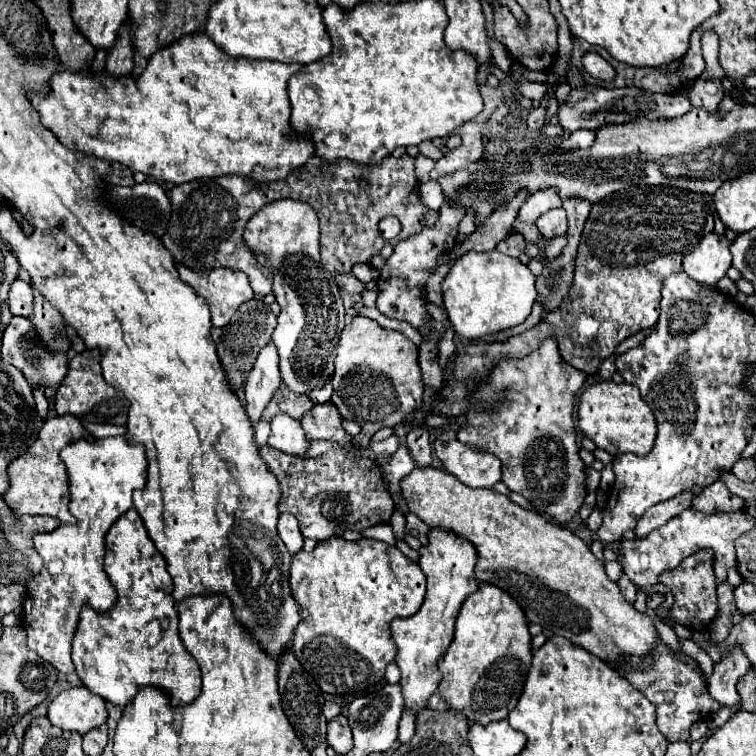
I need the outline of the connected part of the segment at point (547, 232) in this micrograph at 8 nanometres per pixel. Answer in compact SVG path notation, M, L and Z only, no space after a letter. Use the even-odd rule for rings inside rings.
M550 209L538 217L536 227L544 241L550 241L562 233L566 233L566 211L564 209Z

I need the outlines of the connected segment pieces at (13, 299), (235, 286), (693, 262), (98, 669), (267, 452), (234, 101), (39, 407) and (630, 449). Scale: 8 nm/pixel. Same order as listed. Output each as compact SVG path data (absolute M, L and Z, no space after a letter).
M16 279L14 285L10 285L8 307L12 315L20 317L28 317L32 313L32 287L22 279Z
M176 265L176 269L180 273L180 279L194 287L196 293L208 301L214 327L228 325L240 303L254 297L248 277L242 271L212 269L206 277L202 277L184 265Z
M708 233L698 247L684 257L682 269L702 285L716 285L730 269L730 263L730 241L724 235Z
M128 509L128 513L124 513L110 527L106 535L104 563L106 563L106 573L118 593L118 599L116 605L106 613L98 613L88 605L84 605L80 611L78 629L72 641L72 661L76 665L76 673L82 679L84 687L100 695L102 699L114 703L116 707L126 707L130 699L134 699L138 689L144 685L154 685L158 689L164 689L174 707L192 703L200 695L200 669L178 637L176 601L172 597L174 585L170 573L166 571L166 561L154 547L152 539L148 537L148 531L136 509Z
M332 401L322 405L314 405L300 419L306 437L326 439L340 445L340 449L330 449L314 459L298 459L284 455L270 445L260 447L260 457L266 461L268 469L276 475L282 497L278 501L280 513L292 513L300 521L300 531L304 537L314 541L324 541L328 537L340 537L346 529L366 529L380 523L390 523L394 501L386 489L382 469L378 463L362 453L356 453L352 445L352 437L342 427L342 415Z
M194 33L154 53L140 77L128 75L114 79L106 71L100 75L92 75L90 69L74 73L60 65L58 73L50 79L50 95L26 93L40 113L42 125L48 125L62 145L86 155L96 155L98 159L118 161L156 181L180 185L222 175L276 181L284 179L292 169L302 167L310 155L314 155L314 145L308 135L290 135L288 79L296 71L298 65L292 63L230 57L220 51L208 35Z
M38 386L32 387L32 389L36 411L38 411L38 415L40 415L43 419L46 419L49 411L49 401L47 397L45 397L44 388Z
M598 381L590 385L580 395L578 405L578 423L588 439L596 443L596 447L608 451L610 455L646 455L652 451L656 441L656 419L652 409L640 397L638 387L630 383L614 383L614 381Z

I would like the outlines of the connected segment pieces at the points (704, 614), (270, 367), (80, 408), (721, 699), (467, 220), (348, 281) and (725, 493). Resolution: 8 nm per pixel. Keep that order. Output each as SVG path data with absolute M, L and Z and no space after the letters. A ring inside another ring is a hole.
M700 549L698 553L684 559L678 565L678 569L672 569L670 573L662 573L662 579L658 579L658 583L666 585L674 595L674 603L672 603L668 615L662 617L668 625L678 623L692 631L710 631L712 629L712 621L718 615L716 577L714 577L712 561L714 561L714 553L710 553L710 549ZM702 563L708 563L708 565L702 565Z
M268 343L254 365L254 371L246 381L246 415L256 425L264 407L270 403L274 393L280 387L280 371L278 371L278 353L274 343Z
M86 353L76 355L70 365L68 365L68 373L62 379L60 387L56 389L56 411L58 415L76 415L76 417L84 417L90 423L110 423L110 425L126 425L128 419L128 409L130 409L130 401L116 391L114 387L110 387L98 365L88 365L86 363Z
M736 647L732 649L730 657L724 657L720 665L714 665L714 673L708 679L708 693L718 701L722 707L736 707L740 705L740 697L736 691L736 681L750 669L750 661L746 655Z
M473 211L468 212L459 224L457 240L462 240L471 235L476 230L475 214Z
M352 273L336 275L336 283L338 283L340 289L346 289L348 293L362 293L362 291L366 291L366 285L360 283Z
M717 479L694 499L692 507L698 511L704 511L704 507L744 507L744 501L740 497L734 497L725 483Z

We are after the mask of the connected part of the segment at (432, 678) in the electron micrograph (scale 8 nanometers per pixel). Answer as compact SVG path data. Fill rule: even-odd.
M432 527L428 531L428 545L422 545L418 553L418 565L428 579L426 599L418 613L406 619L394 619L390 625L394 643L398 645L396 665L402 671L400 685L406 699L406 709L414 711L422 711L426 707L428 697L436 693L440 683L438 659L446 653L452 643L454 623L464 599L478 589L478 581L474 577L478 551L464 537L458 537L456 533L450 533L446 529Z

